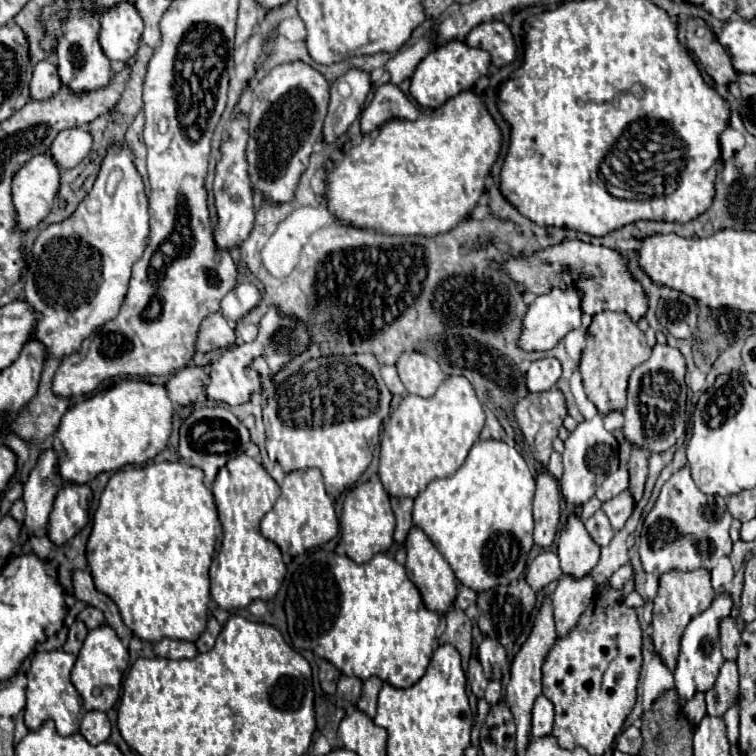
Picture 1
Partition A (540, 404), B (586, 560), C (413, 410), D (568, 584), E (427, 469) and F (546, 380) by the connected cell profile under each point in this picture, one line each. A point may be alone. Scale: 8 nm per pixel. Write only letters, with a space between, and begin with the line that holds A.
A
B
C E
D
F

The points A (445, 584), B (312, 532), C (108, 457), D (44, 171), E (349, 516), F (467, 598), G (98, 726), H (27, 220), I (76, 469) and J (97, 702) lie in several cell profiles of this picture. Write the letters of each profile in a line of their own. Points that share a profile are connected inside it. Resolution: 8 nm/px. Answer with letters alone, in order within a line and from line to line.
A
B
C I
D H
E
F
G
J

